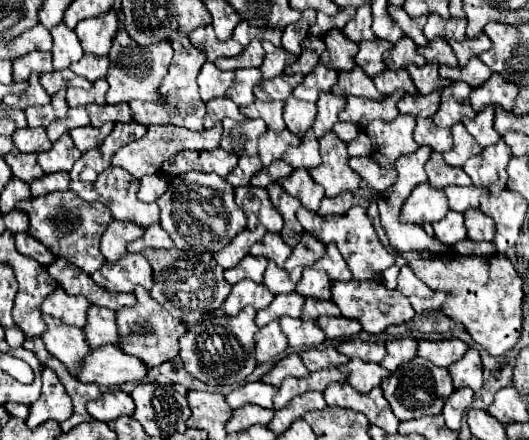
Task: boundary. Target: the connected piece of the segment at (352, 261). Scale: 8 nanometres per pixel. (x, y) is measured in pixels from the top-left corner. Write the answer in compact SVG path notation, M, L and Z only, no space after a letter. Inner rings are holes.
M299 207L297 219L303 225L303 229L313 233L319 241L335 243L339 247L339 251L341 251L343 259L347 261L355 279L367 281L369 275L373 275L373 271L377 271L377 275L381 275L387 267L391 267L396 262L396 258L393 259L393 255L381 245L379 237L375 235L373 224L367 217L367 211L363 207L351 207L345 215L331 215L329 219L321 217L321 215L305 209L305 207Z

